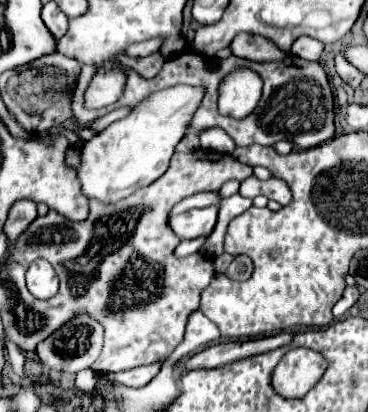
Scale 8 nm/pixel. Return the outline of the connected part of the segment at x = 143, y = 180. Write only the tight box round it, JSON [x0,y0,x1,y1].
[77,84,201,204]

